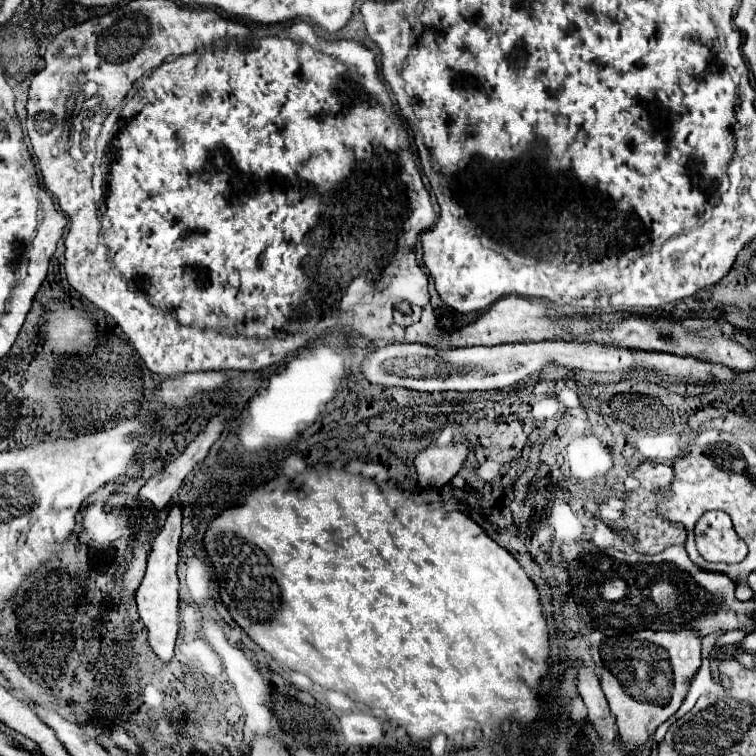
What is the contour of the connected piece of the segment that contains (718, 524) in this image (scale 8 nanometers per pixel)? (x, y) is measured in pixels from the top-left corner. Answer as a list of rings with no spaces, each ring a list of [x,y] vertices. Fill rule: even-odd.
[[[713,510],[703,514],[695,526],[695,538],[697,549],[700,554],[705,554],[706,560],[733,564],[747,556],[747,546],[737,536],[731,518],[725,512]]]

